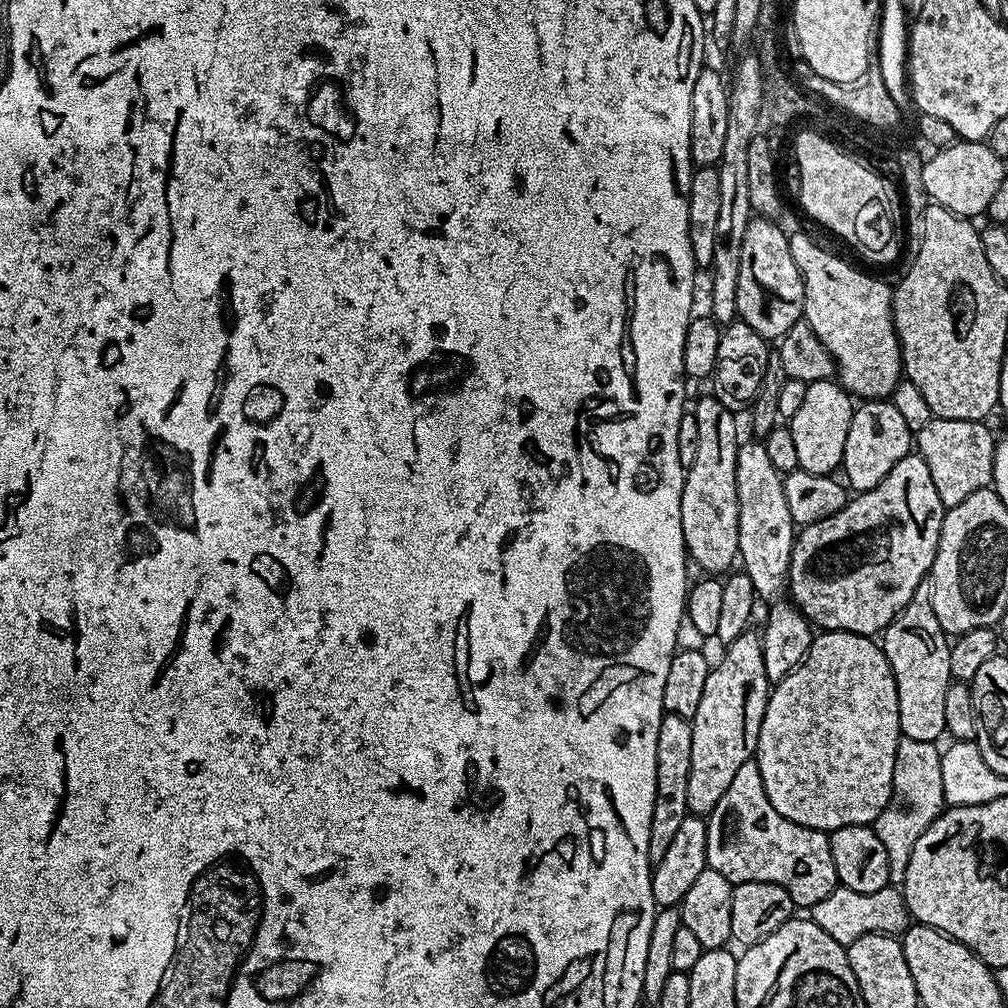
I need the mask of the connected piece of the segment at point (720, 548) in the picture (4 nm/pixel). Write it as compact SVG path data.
M705 394L694 411L698 418L698 455L686 469L682 486L684 547L695 567L705 568L708 574L727 573L739 557L737 461L742 435L736 429L737 413L722 406L716 396Z

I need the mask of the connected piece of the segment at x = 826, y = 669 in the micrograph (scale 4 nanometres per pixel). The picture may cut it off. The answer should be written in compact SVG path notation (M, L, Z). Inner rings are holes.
M824 630L813 639L810 650L804 655L804 661L785 680L779 681L769 691L768 705L766 714L762 718L762 730L758 734L754 759L762 774L762 786L766 786L766 798L770 798L770 806L774 806L774 810L778 810L778 814L790 818L790 822L798 822L807 828L816 828L820 832L830 834L835 828L842 826L854 826L855 824L872 826L884 808L889 806L894 796L892 779L894 778L895 751L898 750L900 738L898 690L883 647L871 636Z

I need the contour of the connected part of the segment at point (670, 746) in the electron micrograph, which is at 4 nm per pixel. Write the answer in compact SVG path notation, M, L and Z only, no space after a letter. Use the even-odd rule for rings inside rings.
M673 712L667 713L658 726L658 754L656 755L656 789L654 790L654 810L650 818L650 850L648 863L662 862L670 841L682 822L690 815L686 793L690 783L690 749L694 746L692 721Z

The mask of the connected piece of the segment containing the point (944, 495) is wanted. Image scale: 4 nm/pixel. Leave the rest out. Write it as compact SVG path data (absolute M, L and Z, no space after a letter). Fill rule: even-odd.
M934 418L914 434L914 448L930 469L934 478L934 490L942 498L945 509L966 502L970 494L992 484L994 454L997 441L987 423L978 420L941 420Z

